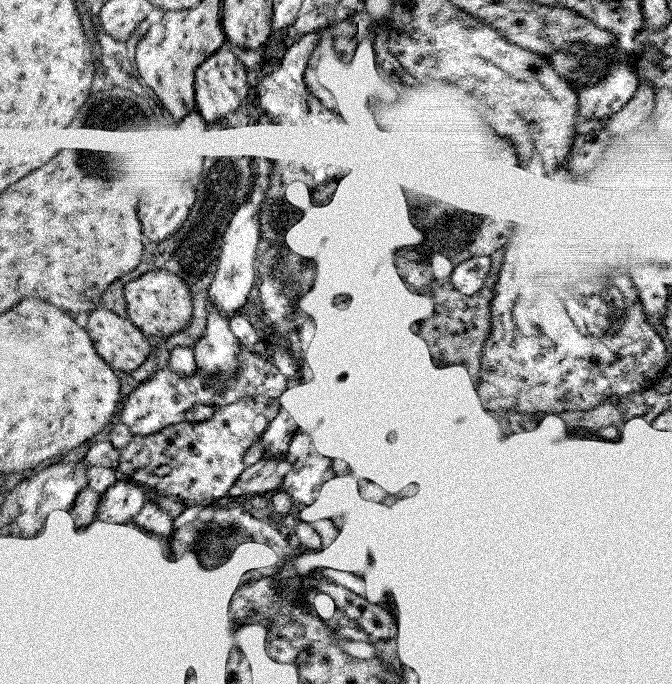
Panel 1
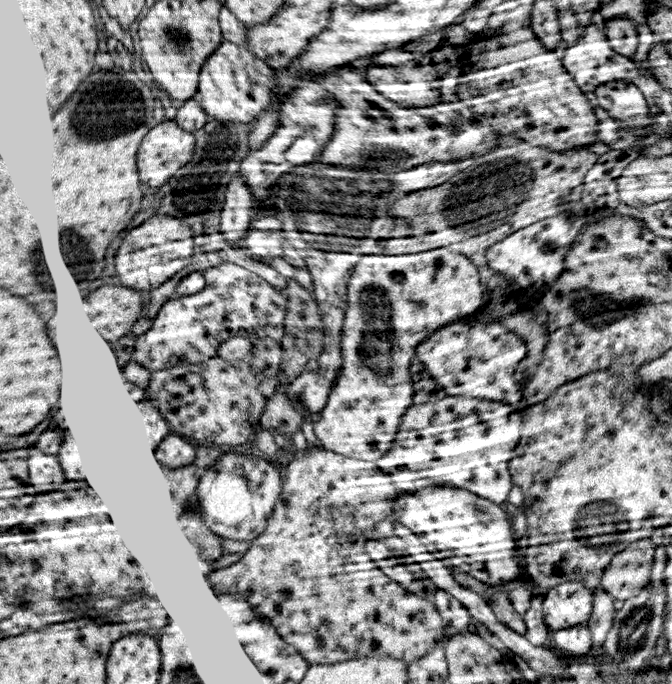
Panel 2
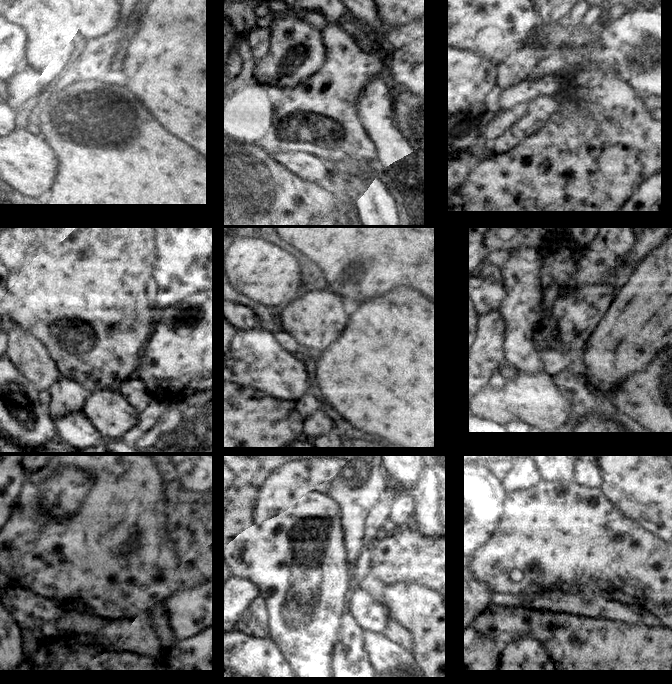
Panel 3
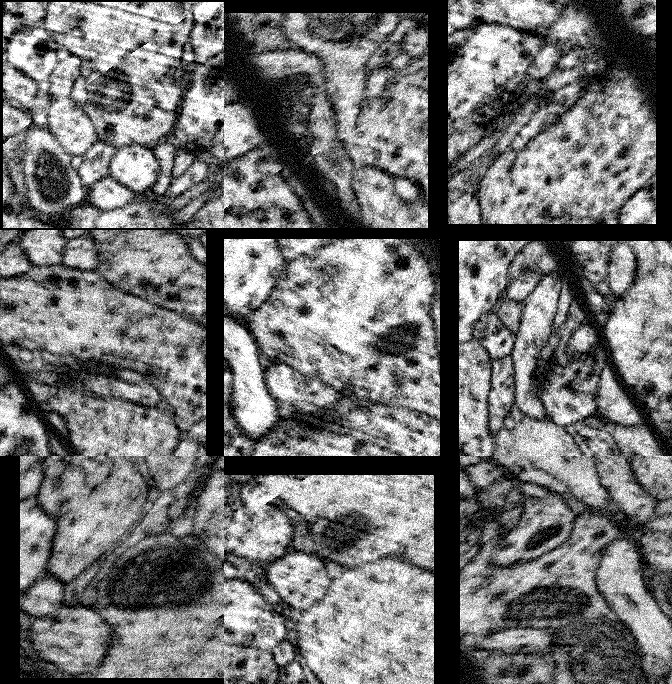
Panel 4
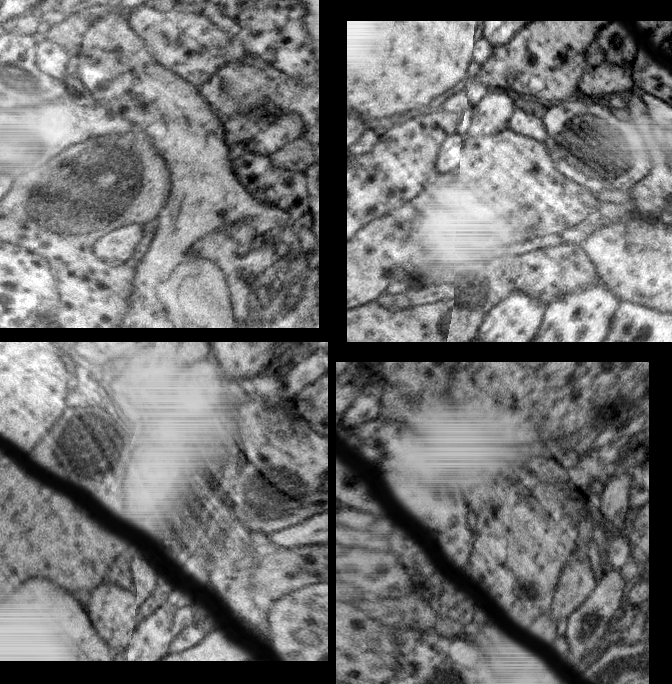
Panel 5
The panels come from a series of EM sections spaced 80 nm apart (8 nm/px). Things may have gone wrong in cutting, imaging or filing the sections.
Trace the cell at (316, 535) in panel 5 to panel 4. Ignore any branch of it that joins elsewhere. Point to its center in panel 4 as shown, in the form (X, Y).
(509, 641)

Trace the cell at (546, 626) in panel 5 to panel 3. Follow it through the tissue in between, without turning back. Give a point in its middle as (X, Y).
(66, 398)

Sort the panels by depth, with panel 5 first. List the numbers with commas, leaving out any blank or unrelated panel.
5, 1, 3, 4, 2

